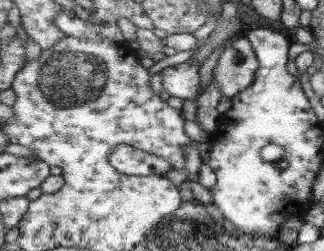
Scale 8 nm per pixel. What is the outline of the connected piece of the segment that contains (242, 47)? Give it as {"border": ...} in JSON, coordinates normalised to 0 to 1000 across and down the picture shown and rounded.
{"border":[[[759,139],[735,143],[676,223],[657,327],[713,394],[772,347],[799,271],[802,243],[772,155]]]}

